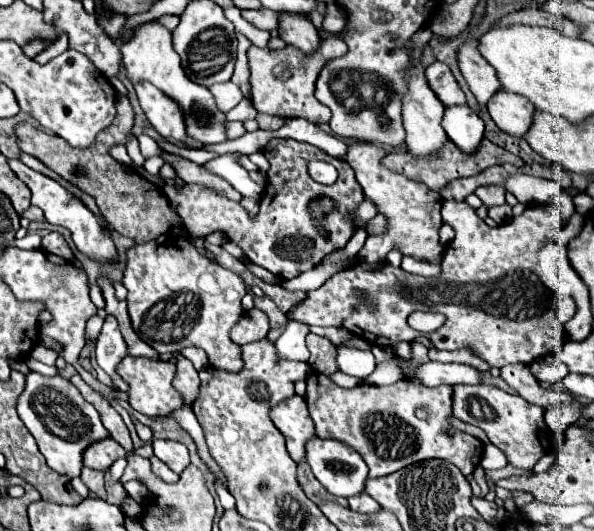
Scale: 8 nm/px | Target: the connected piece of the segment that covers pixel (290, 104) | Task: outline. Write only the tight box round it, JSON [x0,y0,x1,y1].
[247,38,345,124]

